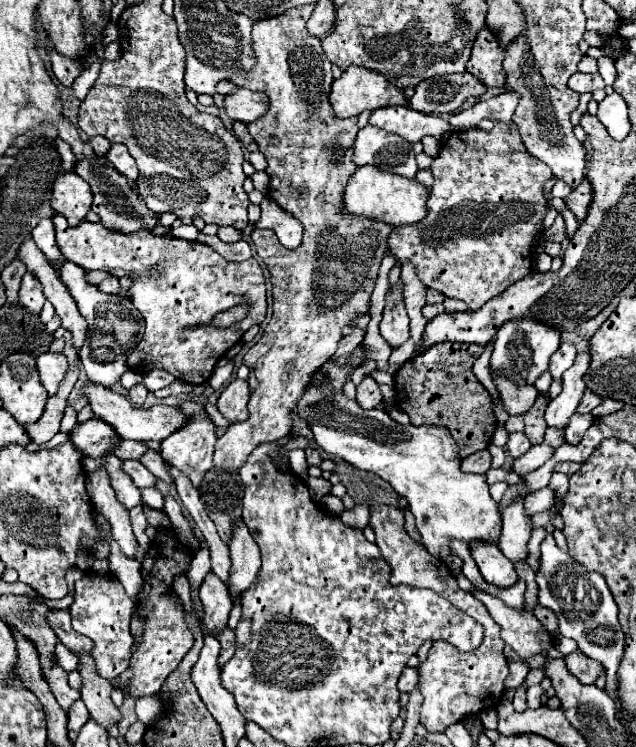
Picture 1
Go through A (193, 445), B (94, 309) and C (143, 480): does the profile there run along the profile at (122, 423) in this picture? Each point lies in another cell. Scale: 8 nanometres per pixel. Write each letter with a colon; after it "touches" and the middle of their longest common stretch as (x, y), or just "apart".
A: touches (177, 428)
B: touches (98, 383)
C: apart

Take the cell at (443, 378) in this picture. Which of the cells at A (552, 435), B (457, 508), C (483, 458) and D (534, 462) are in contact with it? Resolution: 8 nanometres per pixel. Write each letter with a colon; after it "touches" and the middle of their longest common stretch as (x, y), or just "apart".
A: apart
B: touches (443, 427)
C: touches (473, 452)
D: apart

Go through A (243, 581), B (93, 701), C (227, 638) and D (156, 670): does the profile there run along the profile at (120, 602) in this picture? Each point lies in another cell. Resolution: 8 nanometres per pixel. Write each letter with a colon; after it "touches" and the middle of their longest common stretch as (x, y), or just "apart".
A: apart
B: touches (97, 670)
C: apart
D: touches (128, 663)

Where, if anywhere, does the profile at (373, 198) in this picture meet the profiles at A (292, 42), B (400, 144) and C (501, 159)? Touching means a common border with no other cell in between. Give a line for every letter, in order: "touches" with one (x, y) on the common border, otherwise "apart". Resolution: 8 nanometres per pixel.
A: touches (360, 215)
B: touches (387, 171)
C: touches (420, 219)

